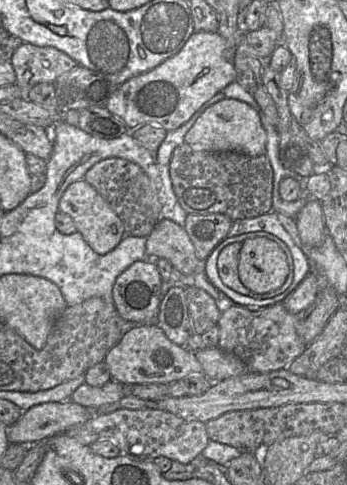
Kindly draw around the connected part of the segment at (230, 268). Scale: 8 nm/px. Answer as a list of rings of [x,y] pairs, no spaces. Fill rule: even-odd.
[[[232,243],[224,247],[217,258],[218,274],[222,282],[245,296],[256,299],[268,299],[283,293],[291,284],[292,281],[285,281],[284,285],[276,290],[265,294],[257,294],[246,288],[240,281],[238,275],[239,253],[242,243]]]

